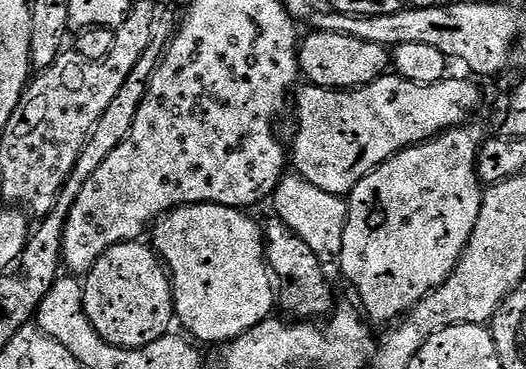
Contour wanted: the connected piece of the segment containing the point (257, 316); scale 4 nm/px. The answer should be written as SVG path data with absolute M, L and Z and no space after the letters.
M187 205L158 224L162 224L157 229L161 238L158 239L157 245L155 244L155 249L171 272L179 321L190 329L188 332L198 342L234 341L274 316L275 281L267 264L267 245L263 240L263 229L260 229L249 215L248 212L226 205Z

